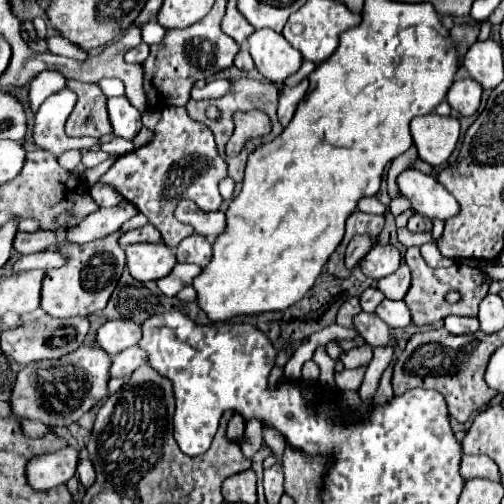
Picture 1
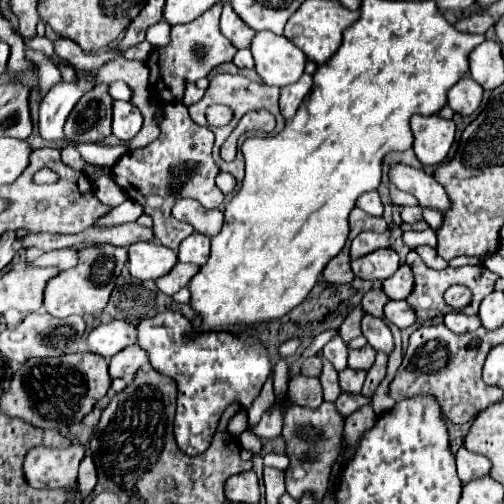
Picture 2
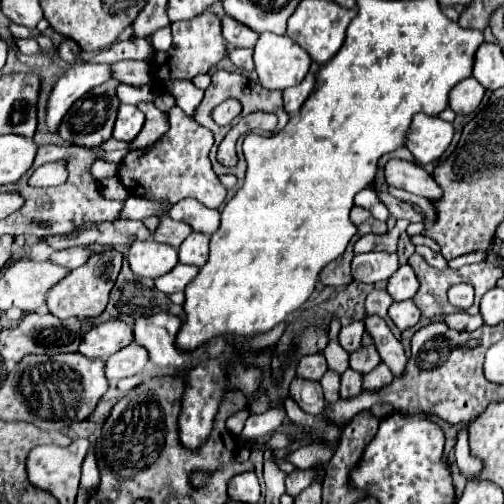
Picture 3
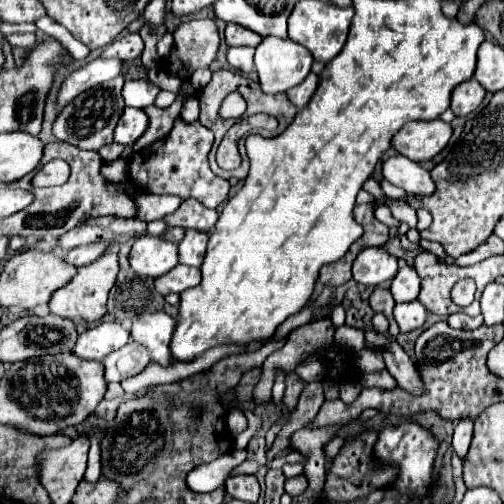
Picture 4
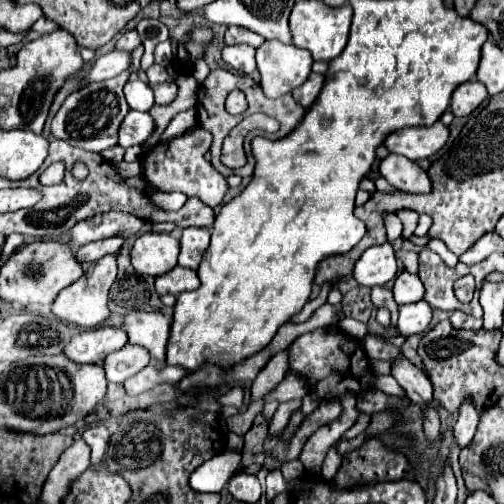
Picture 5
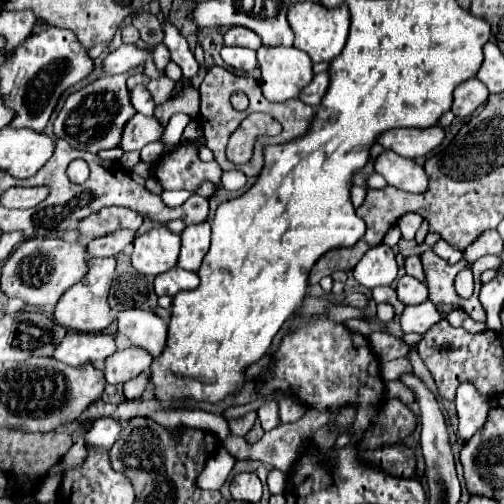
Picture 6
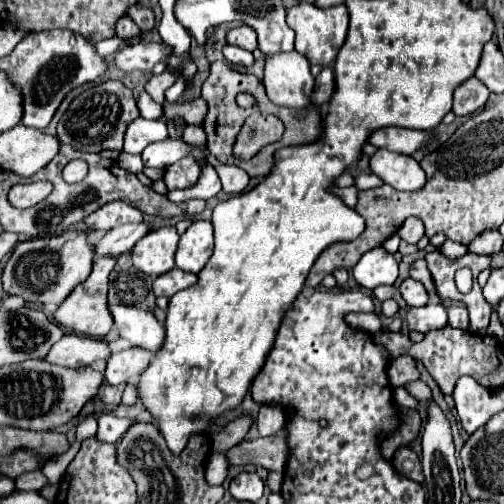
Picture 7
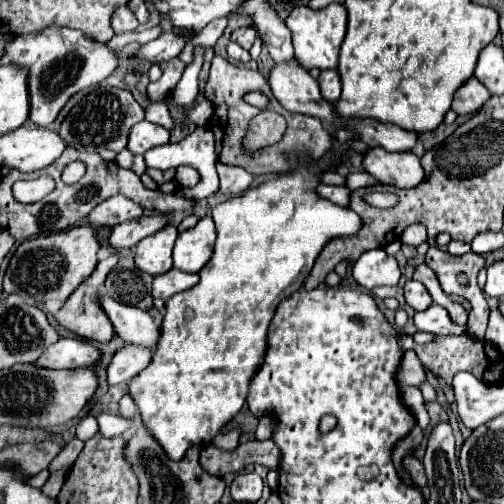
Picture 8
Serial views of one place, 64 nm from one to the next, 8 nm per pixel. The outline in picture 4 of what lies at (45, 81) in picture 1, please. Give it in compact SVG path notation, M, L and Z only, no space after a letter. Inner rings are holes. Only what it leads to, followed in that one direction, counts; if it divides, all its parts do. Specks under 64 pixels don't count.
M17 33L8 35L5 36L5 40L12 46L23 47L25 49L32 48L37 43L36 36L32 33Z

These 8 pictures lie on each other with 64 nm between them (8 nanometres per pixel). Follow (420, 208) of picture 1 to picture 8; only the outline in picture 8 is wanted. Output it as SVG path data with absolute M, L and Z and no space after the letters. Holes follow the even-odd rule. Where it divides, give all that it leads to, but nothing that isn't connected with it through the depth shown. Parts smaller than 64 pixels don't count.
M380 146L364 154L364 170L382 184L396 188L414 188L424 180L420 158L414 152L388 152Z

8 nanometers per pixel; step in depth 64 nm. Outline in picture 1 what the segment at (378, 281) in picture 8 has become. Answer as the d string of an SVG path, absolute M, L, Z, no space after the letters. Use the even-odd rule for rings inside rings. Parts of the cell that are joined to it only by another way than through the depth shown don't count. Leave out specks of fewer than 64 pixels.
M376 244L360 262L360 270L374 280L380 280L392 272L398 270L400 266L400 252L392 244Z

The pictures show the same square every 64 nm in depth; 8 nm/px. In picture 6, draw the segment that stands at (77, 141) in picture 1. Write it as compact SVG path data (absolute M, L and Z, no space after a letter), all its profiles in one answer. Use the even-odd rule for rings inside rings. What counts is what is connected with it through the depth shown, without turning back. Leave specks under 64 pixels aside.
M122 44L118 50L110 52L104 60L104 74L114 76L114 74L124 74L130 72L138 66L144 66L144 74L148 78L158 78L160 72L156 70L152 62L152 50L138 48L136 44Z

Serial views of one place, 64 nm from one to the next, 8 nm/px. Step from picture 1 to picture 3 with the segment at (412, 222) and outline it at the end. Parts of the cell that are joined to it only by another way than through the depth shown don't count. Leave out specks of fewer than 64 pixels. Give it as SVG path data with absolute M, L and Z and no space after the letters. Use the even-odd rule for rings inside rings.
M372 184L372 188L374 188L374 192L378 194L378 198L388 206L390 214L392 214L396 220L398 220L398 218L406 218L408 222L420 222L420 220L422 220L422 216L412 208L412 204L402 202L402 200L398 200L398 198L390 196L388 192L380 192L380 190L376 190L374 184Z

